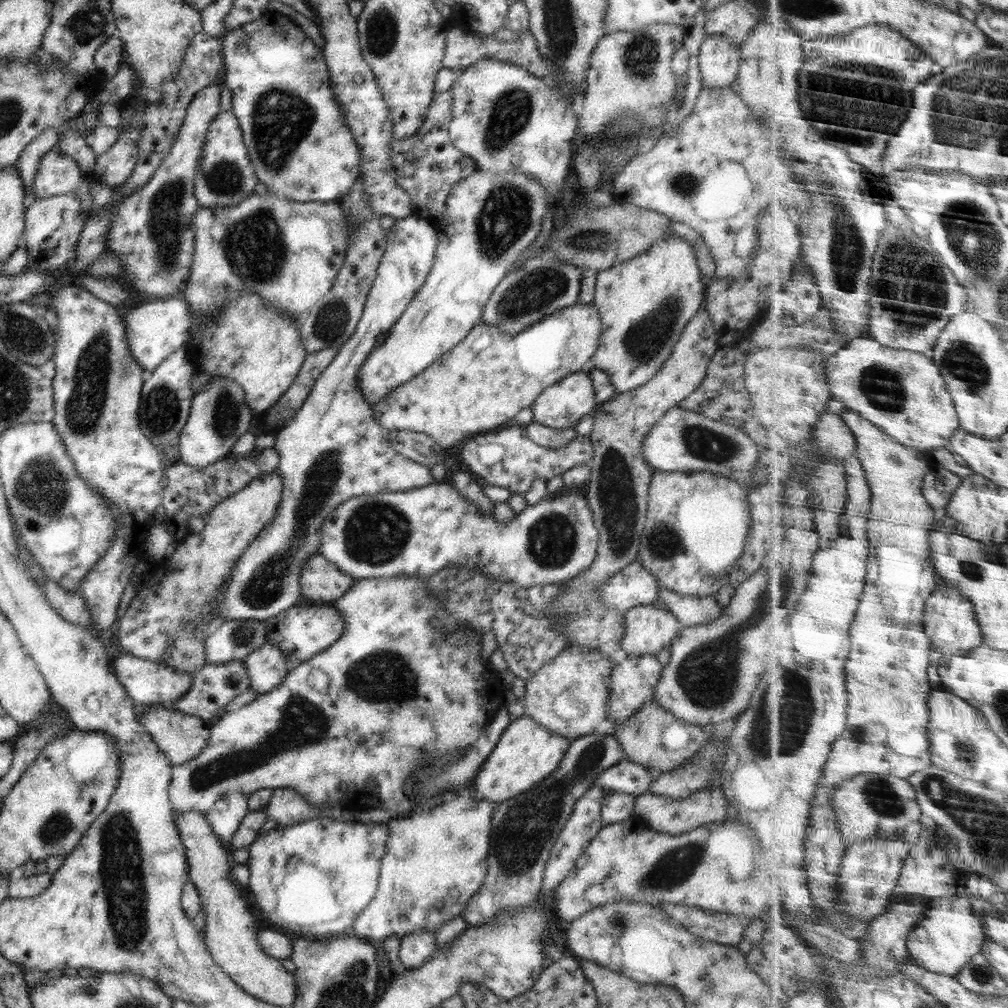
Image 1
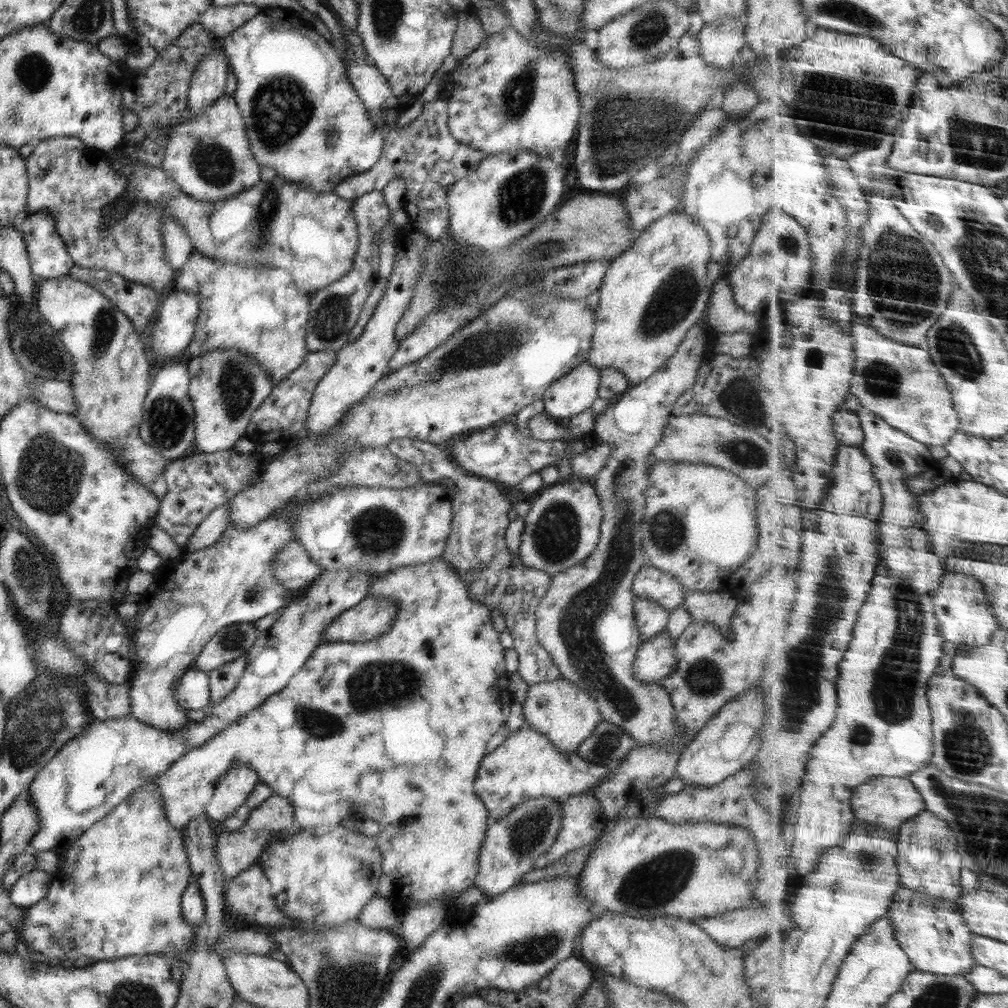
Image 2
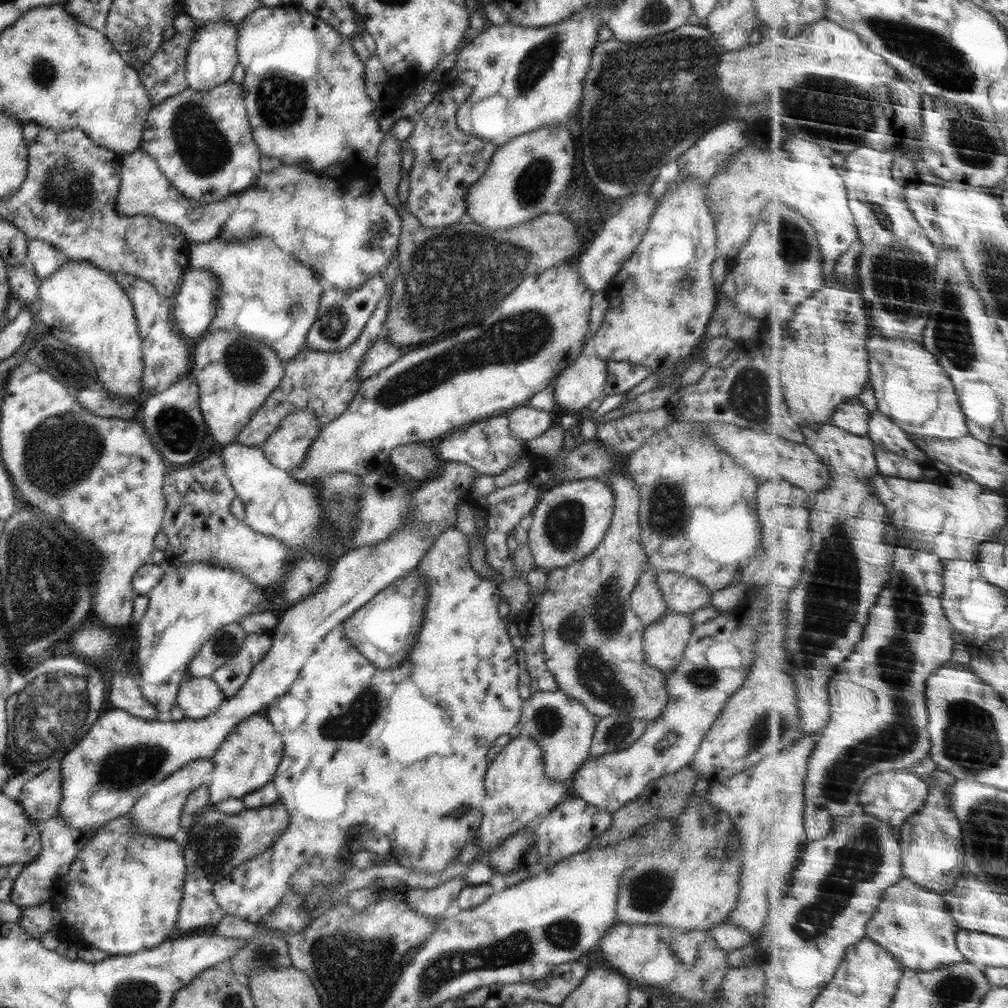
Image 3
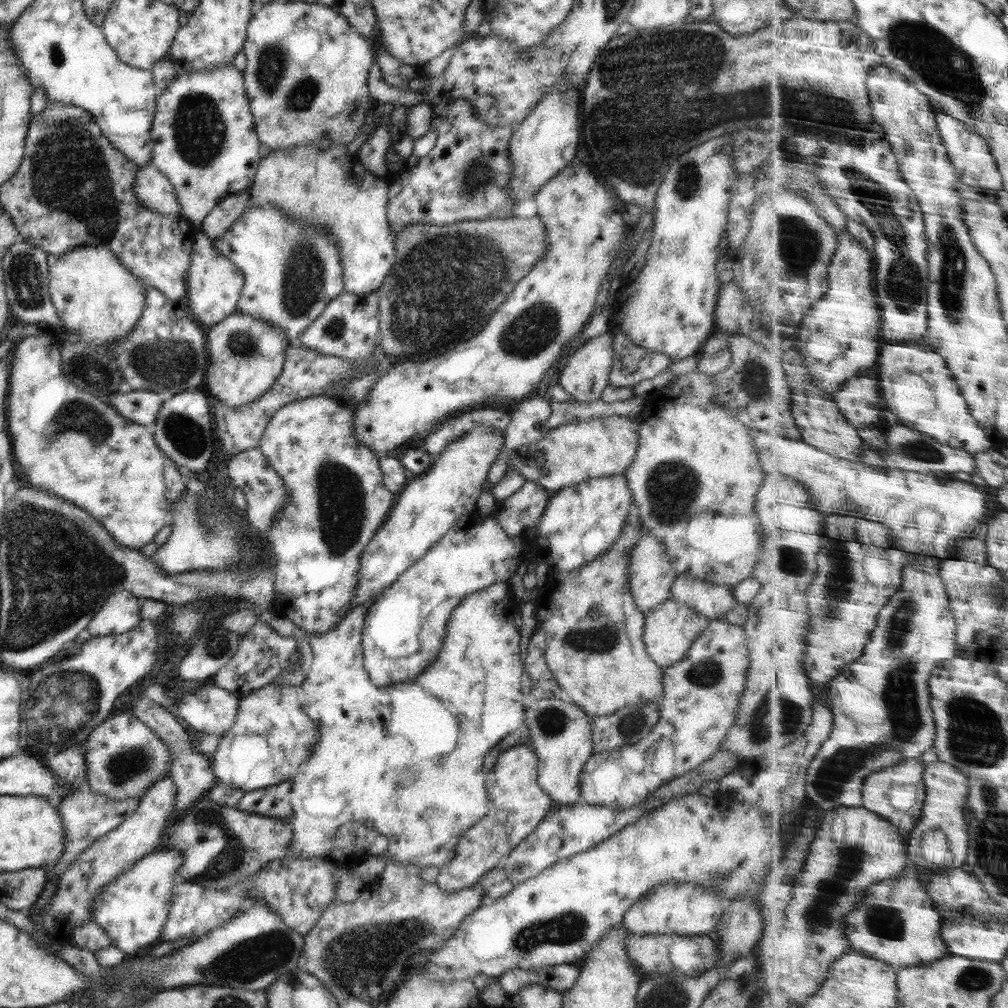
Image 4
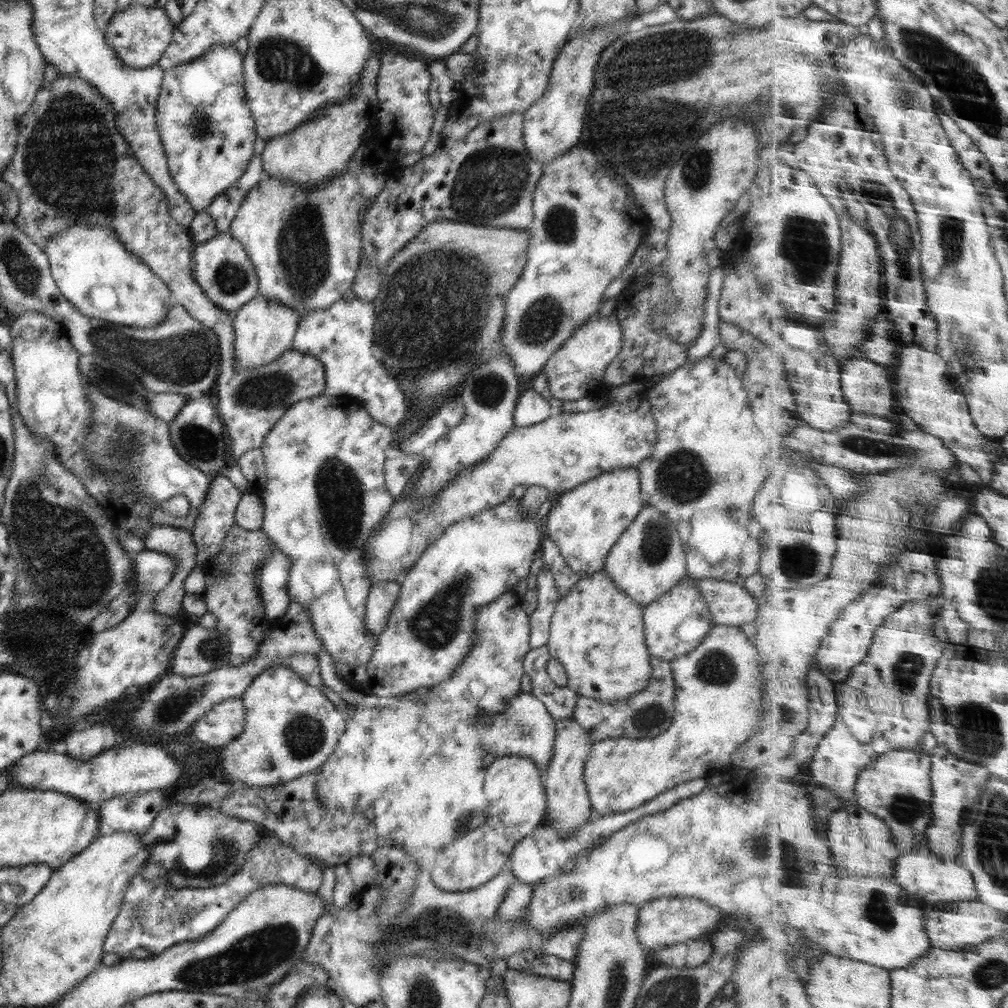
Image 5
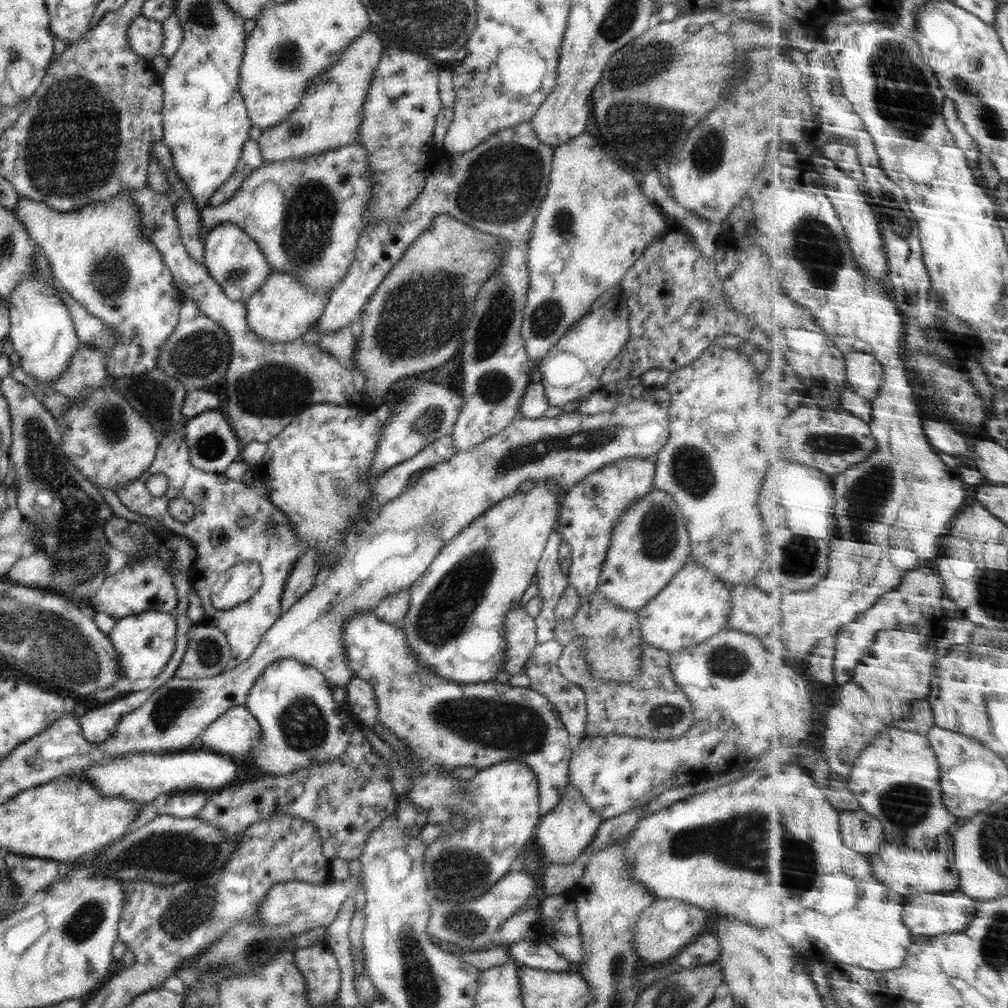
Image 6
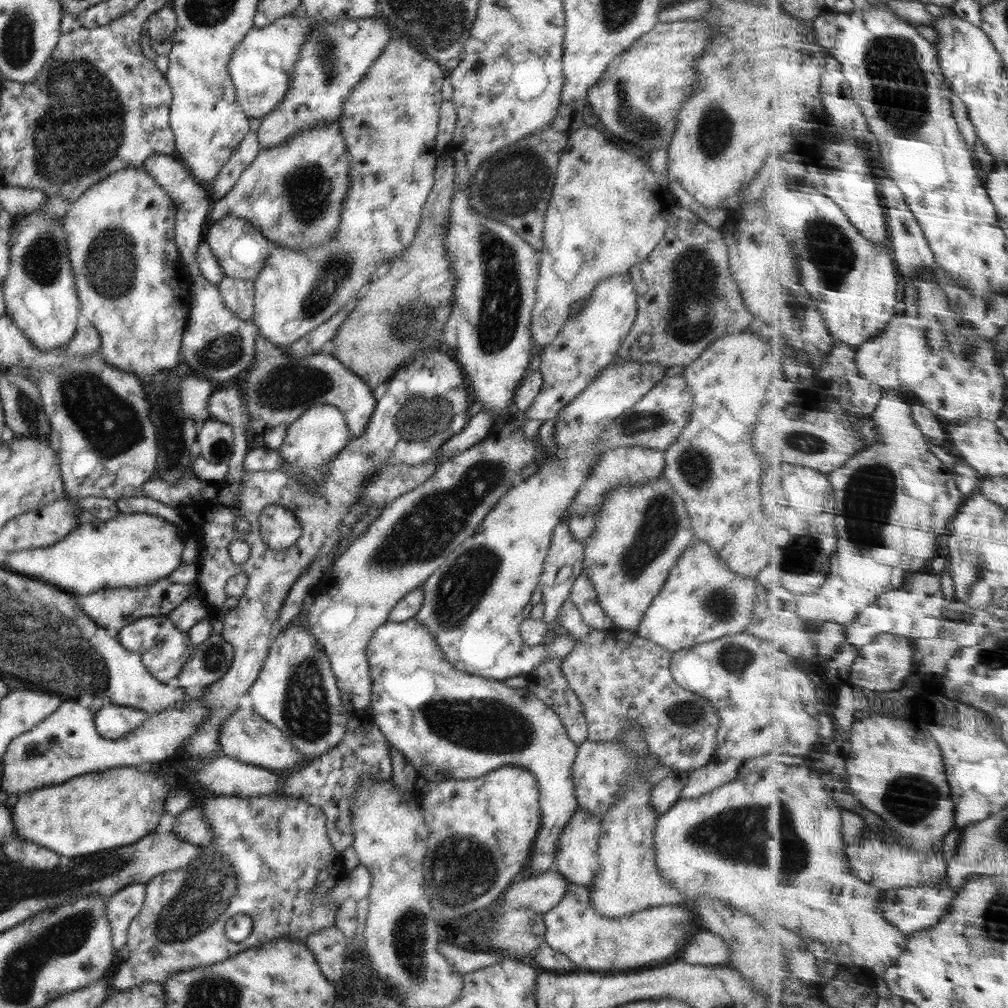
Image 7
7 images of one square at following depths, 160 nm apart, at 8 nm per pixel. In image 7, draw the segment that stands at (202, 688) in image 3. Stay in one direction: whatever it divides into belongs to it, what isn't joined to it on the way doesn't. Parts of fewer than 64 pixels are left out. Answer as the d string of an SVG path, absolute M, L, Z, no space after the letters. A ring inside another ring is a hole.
M240 707L231 714L231 717L224 722L220 729L219 747L224 756L238 759L252 766L274 770L296 768L296 766L305 765L311 760L298 752L289 738L279 728L276 728L276 725L270 724L253 710L243 710Z

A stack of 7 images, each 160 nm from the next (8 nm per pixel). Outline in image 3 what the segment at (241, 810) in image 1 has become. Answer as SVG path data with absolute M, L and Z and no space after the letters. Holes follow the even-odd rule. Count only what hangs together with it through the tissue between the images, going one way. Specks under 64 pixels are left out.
M270 707L259 710L248 720L236 725L211 757L212 780L208 788L210 806L215 806L229 798L242 799L274 778L279 762L285 755L282 729L272 720Z

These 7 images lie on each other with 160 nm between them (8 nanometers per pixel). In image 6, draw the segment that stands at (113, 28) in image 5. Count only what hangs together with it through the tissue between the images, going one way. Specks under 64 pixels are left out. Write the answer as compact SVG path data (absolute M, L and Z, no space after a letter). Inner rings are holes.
M136 16L126 33L130 48L144 60L151 62L159 55L163 45L163 28L160 22Z

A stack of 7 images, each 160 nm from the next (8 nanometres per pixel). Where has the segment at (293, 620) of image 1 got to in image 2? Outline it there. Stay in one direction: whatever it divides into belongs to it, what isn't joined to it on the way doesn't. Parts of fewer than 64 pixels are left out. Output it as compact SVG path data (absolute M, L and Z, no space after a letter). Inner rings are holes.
M368 595L332 621L323 630L321 642L371 641L389 631L396 613L397 606L392 601Z

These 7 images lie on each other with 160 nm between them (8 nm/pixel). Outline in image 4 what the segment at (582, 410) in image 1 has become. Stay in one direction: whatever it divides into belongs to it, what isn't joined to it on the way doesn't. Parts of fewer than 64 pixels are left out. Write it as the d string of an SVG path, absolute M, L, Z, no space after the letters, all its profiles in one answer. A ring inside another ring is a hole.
M609 331L580 345L567 363L560 369L558 382L570 394L572 400L578 402L594 402L600 398L604 388L609 385L609 374L613 361L613 337Z

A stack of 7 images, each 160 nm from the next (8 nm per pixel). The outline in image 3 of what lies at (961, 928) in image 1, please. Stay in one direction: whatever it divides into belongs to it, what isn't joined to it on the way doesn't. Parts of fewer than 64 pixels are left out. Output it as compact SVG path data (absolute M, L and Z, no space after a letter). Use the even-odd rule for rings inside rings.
M904 877L904 880L887 890L868 926L866 938L893 952L906 969L932 971L964 963L967 956L960 950L959 941L956 940L959 928L950 908L944 895Z

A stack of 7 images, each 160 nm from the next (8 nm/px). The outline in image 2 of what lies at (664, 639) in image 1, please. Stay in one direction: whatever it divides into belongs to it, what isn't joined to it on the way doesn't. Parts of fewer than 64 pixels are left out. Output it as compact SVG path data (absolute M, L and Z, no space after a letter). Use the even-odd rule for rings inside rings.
M636 597L633 611L642 643L666 629L670 611L657 602Z

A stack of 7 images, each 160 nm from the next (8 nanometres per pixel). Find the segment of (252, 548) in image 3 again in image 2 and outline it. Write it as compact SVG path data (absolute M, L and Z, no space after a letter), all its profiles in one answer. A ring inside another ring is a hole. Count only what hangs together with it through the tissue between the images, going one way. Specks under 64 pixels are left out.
M234 449L211 454L191 451L184 458L167 462L163 475L168 483L168 490L160 501L155 519L157 527L165 530L182 548L182 552L186 552L188 539L200 524L200 510L202 518L210 514L210 510L202 509L202 496L212 496L212 492L232 492L233 495L238 495L246 489L246 483L253 477L255 470L256 461L248 460L248 456L240 456ZM293 540L274 557L273 573L286 590L306 590L324 570L308 558L308 553L298 541Z

